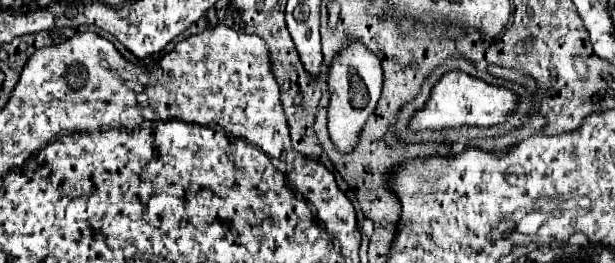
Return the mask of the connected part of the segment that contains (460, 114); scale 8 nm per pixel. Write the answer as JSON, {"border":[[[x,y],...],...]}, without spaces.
{"border":[[[452,70],[444,74],[432,88],[432,96],[424,104],[422,110],[414,112],[408,130],[420,132],[420,130],[460,130],[464,126],[468,128],[490,128],[496,124],[506,122],[518,108],[518,96],[512,90],[492,86],[480,78],[472,78],[460,70]]]}

